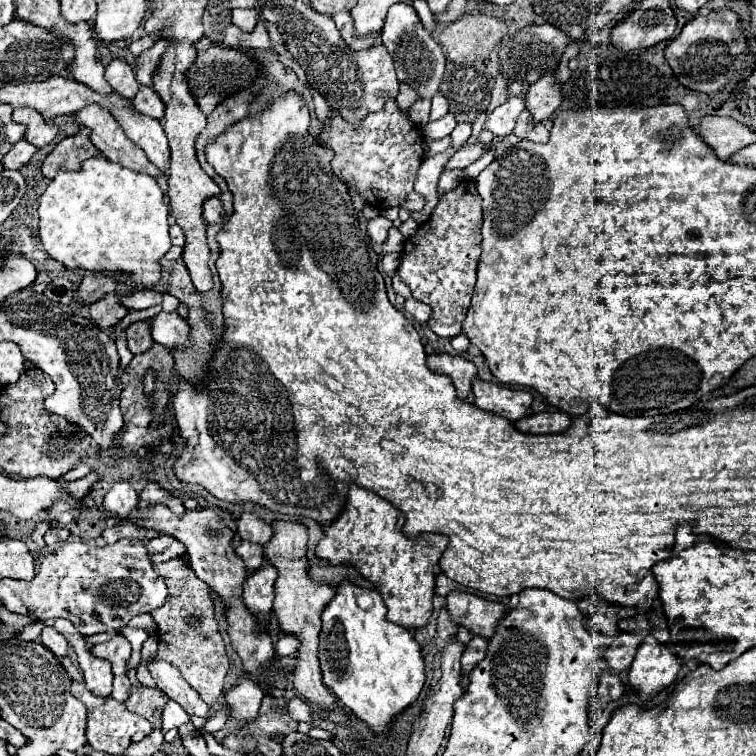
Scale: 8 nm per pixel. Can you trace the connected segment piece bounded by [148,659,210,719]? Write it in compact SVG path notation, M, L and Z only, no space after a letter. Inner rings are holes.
M148 659L148 671L156 685L176 703L184 707L190 717L210 717L210 707L200 699L200 695L182 679L182 675L170 667L166 661Z

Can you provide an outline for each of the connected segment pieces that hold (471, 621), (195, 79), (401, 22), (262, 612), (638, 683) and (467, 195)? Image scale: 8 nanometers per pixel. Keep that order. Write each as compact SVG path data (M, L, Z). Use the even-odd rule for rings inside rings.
M450 591L446 597L446 609L450 611L452 621L486 639L494 635L496 627L506 615L506 607L502 603L488 601L464 591Z
M210 43L208 49L198 49L196 61L190 65L186 73L186 83L202 113L210 115L226 97L232 97L234 93L248 89L248 85L252 85L260 75L262 75L260 61L250 57L246 51L236 47L224 47L220 43Z
M396 3L390 7L386 23L382 27L382 43L388 49L388 53L394 59L396 75L400 81L408 83L412 89L420 93L420 97L432 99L432 95L438 91L442 75L444 75L444 65L446 57L442 53L442 47L432 39L432 35L422 27L422 21L418 19L412 3Z
M266 561L260 569L256 569L246 577L242 587L244 605L258 617L258 621L264 627L272 615L274 581L276 581L276 569L272 567L272 563Z
M646 637L632 661L628 681L630 687L642 699L650 699L654 693L668 687L676 679L678 671L678 655L674 655L666 645L658 643L654 637Z
M464 179L456 189L444 191L430 219L406 239L404 255L400 257L398 277L412 289L412 297L432 307L428 327L438 337L456 337L462 333L470 299L476 285L476 267L482 253L482 199L476 191L476 181Z

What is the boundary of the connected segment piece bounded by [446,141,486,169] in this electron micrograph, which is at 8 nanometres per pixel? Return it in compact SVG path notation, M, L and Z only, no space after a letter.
M478 141L476 145L470 145L470 147L460 149L460 151L448 161L446 169L456 169L456 167L464 169L464 167L468 167L470 163L474 163L474 161L484 153L484 149L486 149L486 145L484 145L482 141Z

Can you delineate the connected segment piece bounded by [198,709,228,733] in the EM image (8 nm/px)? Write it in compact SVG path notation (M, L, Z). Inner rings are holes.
M220 709L220 711L216 711L216 713L206 721L204 729L198 731L198 733L216 733L216 731L220 731L220 729L224 727L226 721L228 721L228 709Z

